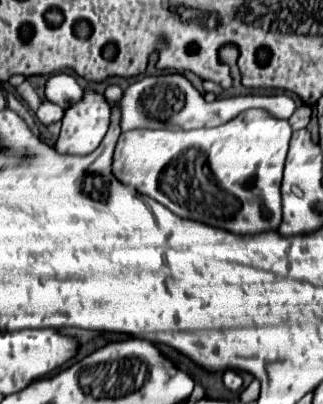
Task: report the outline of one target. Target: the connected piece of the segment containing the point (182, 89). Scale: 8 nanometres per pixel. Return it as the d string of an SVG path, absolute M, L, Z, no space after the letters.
M161 74L161 76L145 76L133 82L129 88L123 90L121 100L109 102L109 106L117 106L121 110L121 130L135 130L135 128L181 128L181 130L195 130L195 128L215 128L221 126L241 112L249 108L261 108L269 112L273 118L289 120L295 110L293 98L285 94L277 96L235 96L235 98L221 98L211 104L203 100L203 96L185 80L181 74Z

